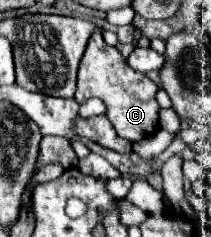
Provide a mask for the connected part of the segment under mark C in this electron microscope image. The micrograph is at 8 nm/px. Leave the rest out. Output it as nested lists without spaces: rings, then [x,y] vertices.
[[[96,30],[88,42],[88,48],[84,52],[84,58],[80,62],[80,70],[78,70],[78,86],[76,86],[76,100],[78,102],[86,102],[90,98],[100,98],[108,112],[108,120],[112,122],[114,130],[130,140],[130,142],[138,142],[142,138],[148,138],[150,134],[154,134],[158,128],[158,110],[160,106],[156,104],[156,90],[158,86],[140,72],[134,72],[128,64],[126,58],[118,52],[118,48],[108,46],[102,38],[102,32]]]

